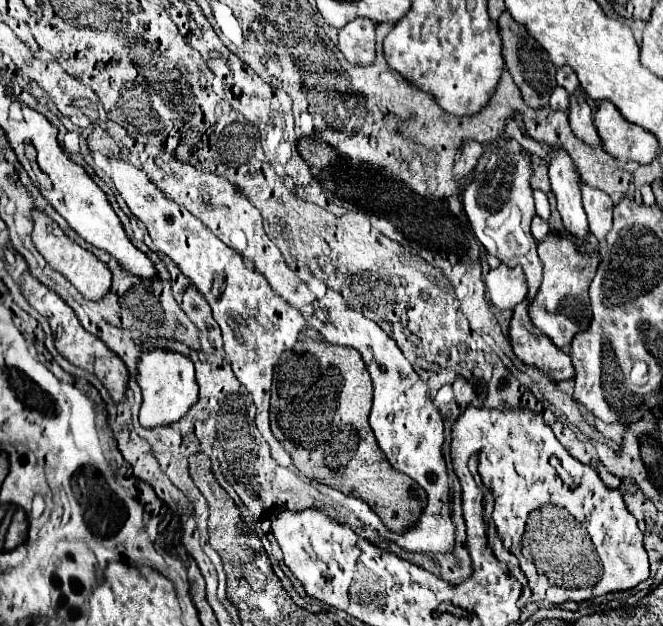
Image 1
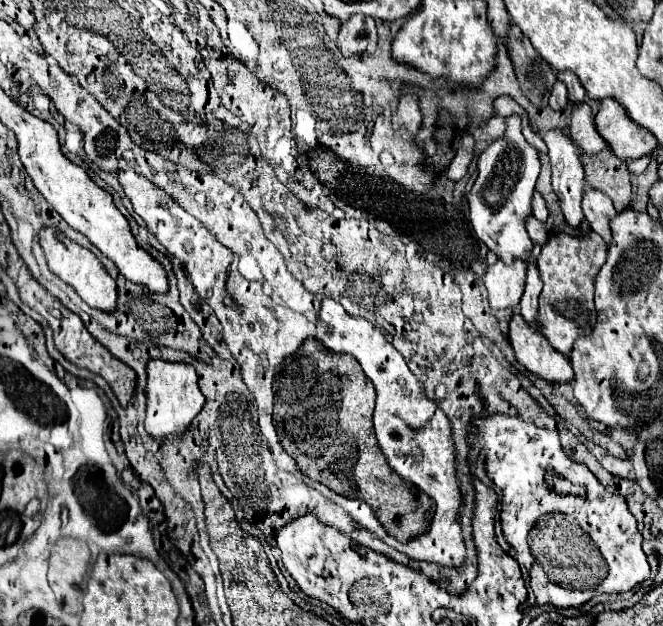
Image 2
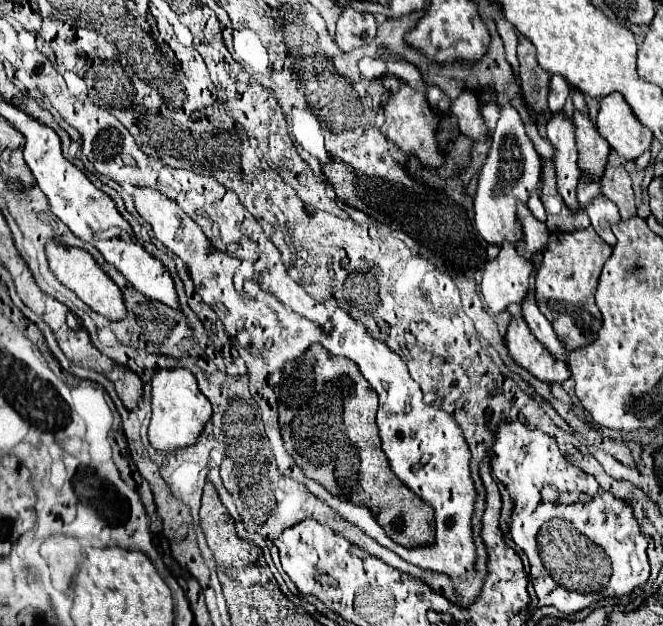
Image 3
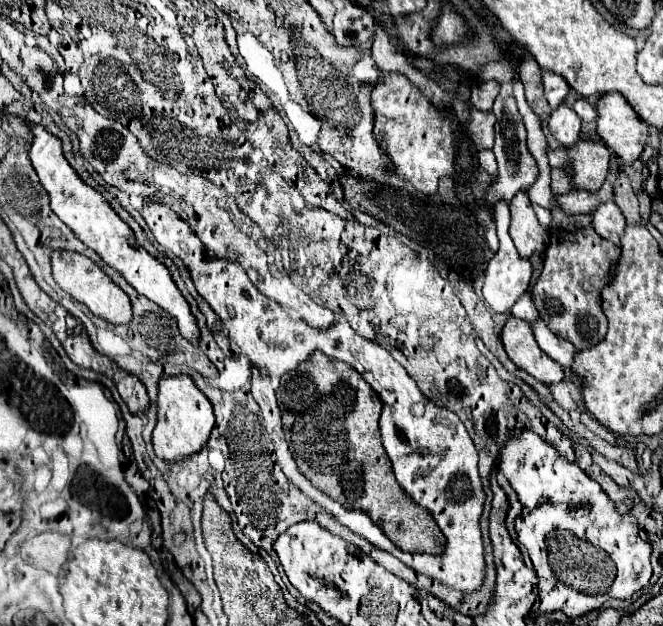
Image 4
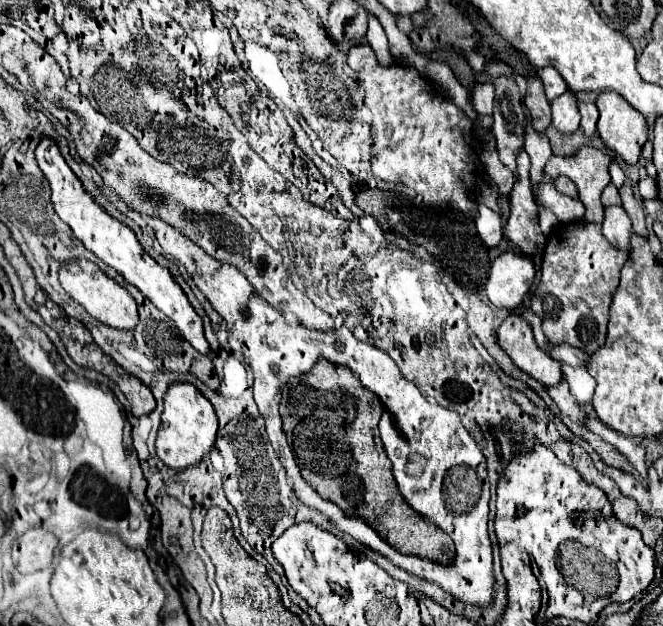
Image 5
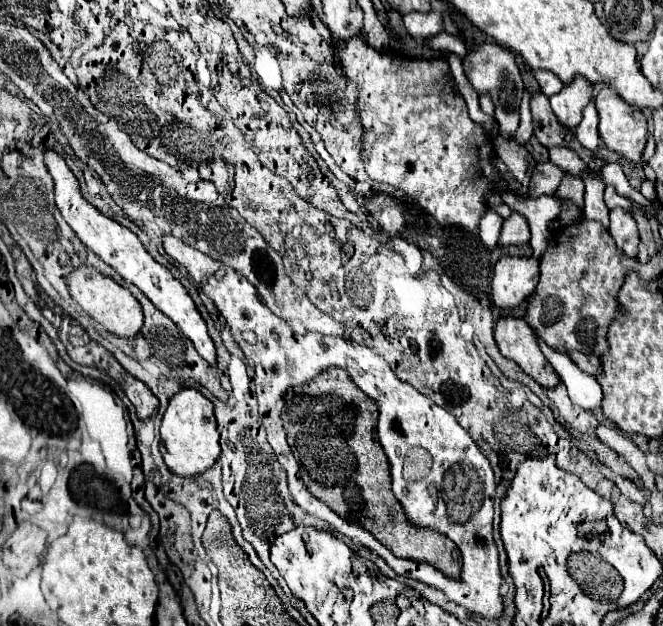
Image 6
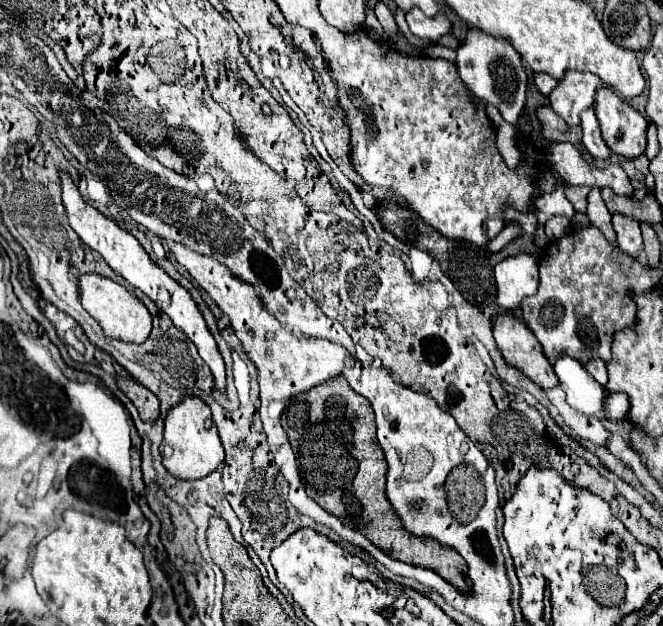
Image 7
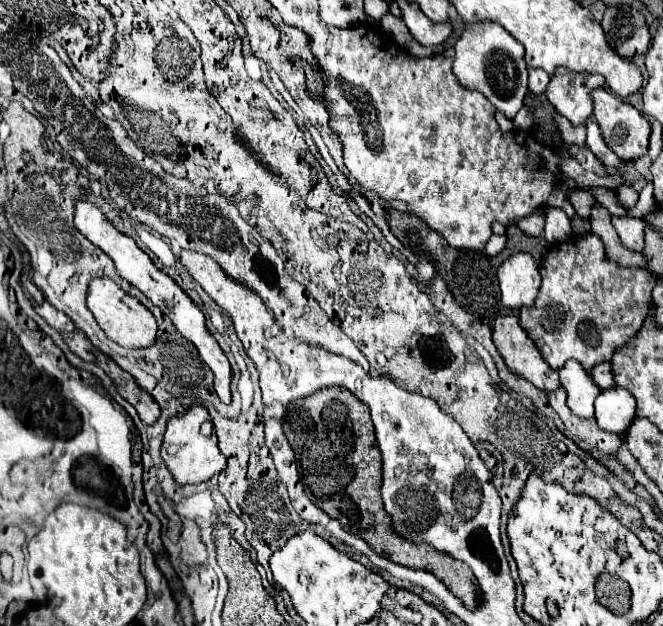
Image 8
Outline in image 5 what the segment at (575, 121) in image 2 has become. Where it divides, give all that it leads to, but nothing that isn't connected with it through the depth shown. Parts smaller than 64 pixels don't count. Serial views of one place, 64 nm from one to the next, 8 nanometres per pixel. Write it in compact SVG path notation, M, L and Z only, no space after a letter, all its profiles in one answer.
M584 146L576 156L552 156L544 166L544 174L552 182L558 176L568 176L580 190L580 200L586 206L586 222L604 222L604 206L600 202L602 190L610 184L608 166L612 158L592 146Z

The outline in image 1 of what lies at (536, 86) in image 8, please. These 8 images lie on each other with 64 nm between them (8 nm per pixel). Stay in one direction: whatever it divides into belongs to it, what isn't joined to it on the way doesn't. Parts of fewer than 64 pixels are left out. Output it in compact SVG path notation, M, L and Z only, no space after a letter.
M556 88L550 96L550 108L552 110L568 110L568 102L570 102L570 96L564 88Z

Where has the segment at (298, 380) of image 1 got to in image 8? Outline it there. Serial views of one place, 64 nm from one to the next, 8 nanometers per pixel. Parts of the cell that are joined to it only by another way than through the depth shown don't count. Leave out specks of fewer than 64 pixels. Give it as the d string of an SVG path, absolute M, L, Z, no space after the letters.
M340 386L324 388L304 400L290 402L282 424L290 448L296 454L304 492L312 504L328 512L330 518L340 520L346 532L358 534L388 560L434 574L456 598L462 600L468 610L476 610L482 604L482 596L474 584L474 574L468 566L464 566L464 562L456 562L454 558L448 558L448 554L440 554L430 546L404 542L392 532L388 514L384 514L380 502L380 450L376 446L368 406L364 406L356 396L352 396L352 392Z

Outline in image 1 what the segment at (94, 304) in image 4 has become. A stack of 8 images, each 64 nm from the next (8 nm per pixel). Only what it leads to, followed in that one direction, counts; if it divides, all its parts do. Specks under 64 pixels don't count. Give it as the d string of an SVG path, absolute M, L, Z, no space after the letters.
M34 212L32 214L34 220L34 232L32 232L32 242L38 248L38 252L46 258L48 266L56 272L60 272L70 284L74 284L74 288L88 300L98 302L104 300L110 294L112 288L112 274L108 270L108 266L104 262L100 262L92 252L84 250L82 246L78 246L74 240L70 240L68 236L64 236L64 232L60 230L60 226L50 220L46 214L42 212Z

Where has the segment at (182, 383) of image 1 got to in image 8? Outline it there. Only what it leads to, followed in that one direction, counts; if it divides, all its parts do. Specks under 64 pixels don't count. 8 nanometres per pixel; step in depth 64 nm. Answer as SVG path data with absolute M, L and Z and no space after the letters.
M190 406L186 414L174 416L168 420L166 434L164 434L164 444L162 444L162 458L172 472L176 484L202 484L208 482L226 468L226 458L218 450L218 440L210 422L210 416L206 408L202 406Z

